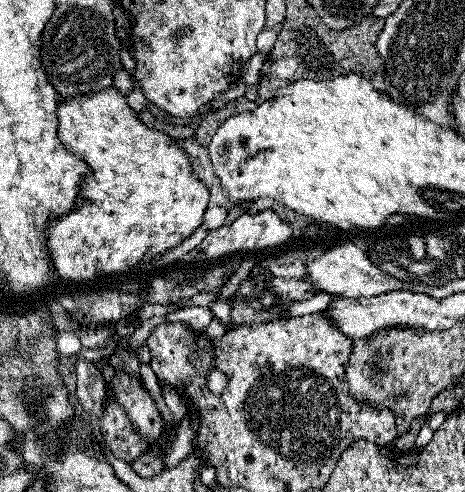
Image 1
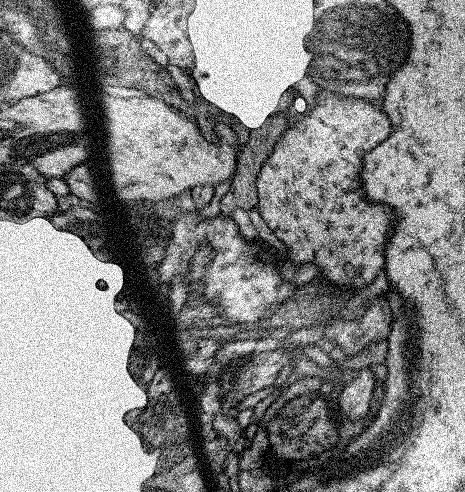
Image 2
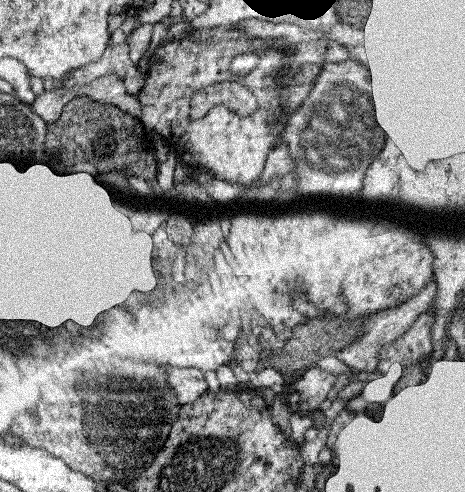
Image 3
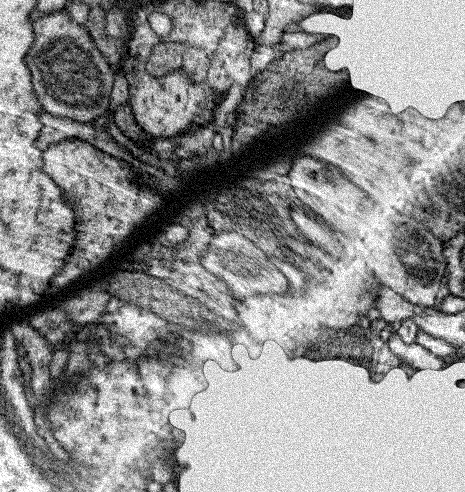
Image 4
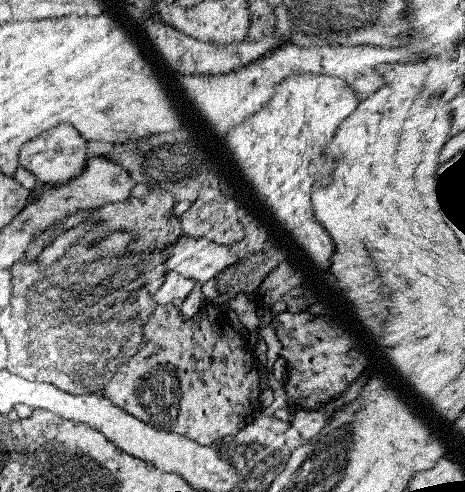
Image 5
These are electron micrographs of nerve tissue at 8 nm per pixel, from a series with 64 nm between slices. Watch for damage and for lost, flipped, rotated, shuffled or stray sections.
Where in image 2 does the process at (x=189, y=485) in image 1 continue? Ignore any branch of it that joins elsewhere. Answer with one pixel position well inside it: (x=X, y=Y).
(x=253, y=485)

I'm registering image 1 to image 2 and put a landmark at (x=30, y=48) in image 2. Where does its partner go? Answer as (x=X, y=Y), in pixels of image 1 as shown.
(x=462, y=58)

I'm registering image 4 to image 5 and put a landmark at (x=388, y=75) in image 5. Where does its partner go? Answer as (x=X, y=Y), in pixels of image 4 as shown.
(x=30, y=132)

